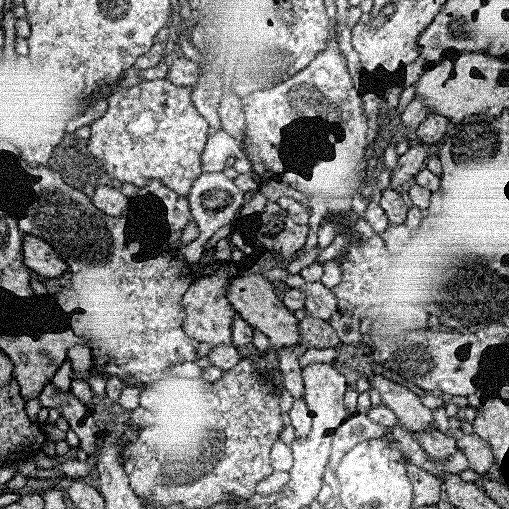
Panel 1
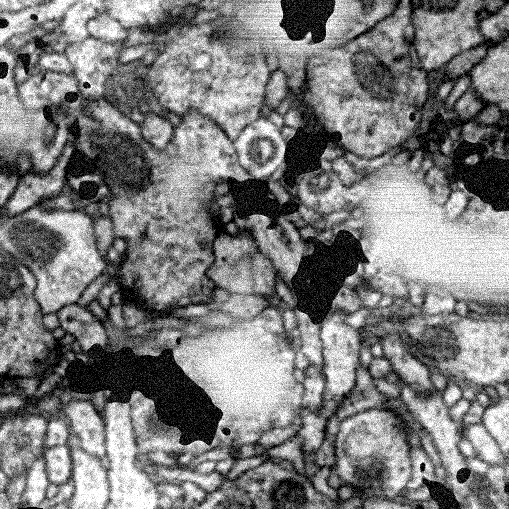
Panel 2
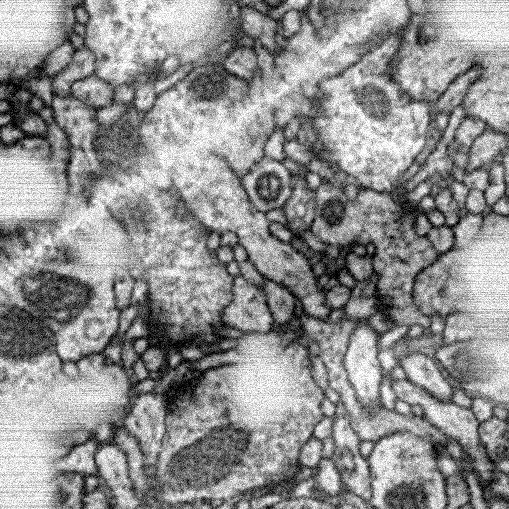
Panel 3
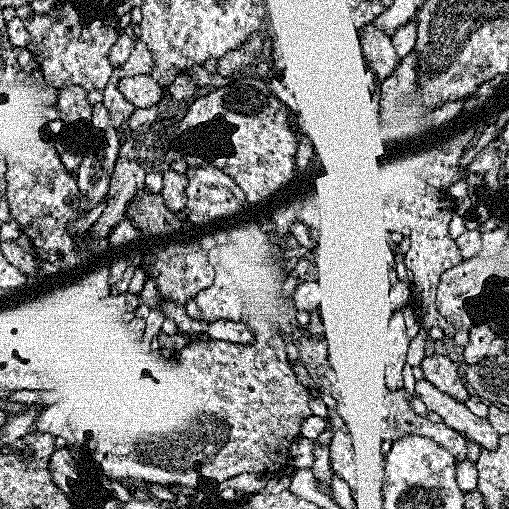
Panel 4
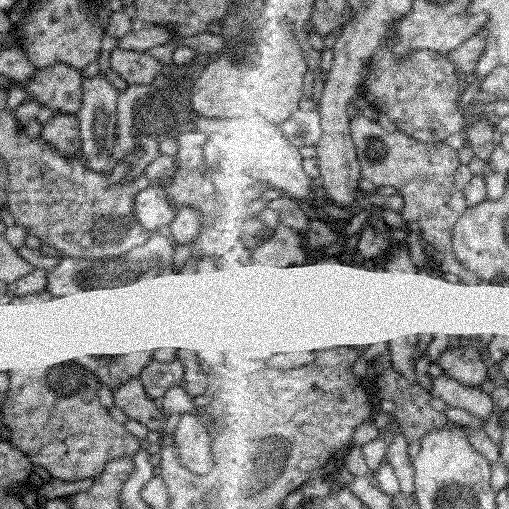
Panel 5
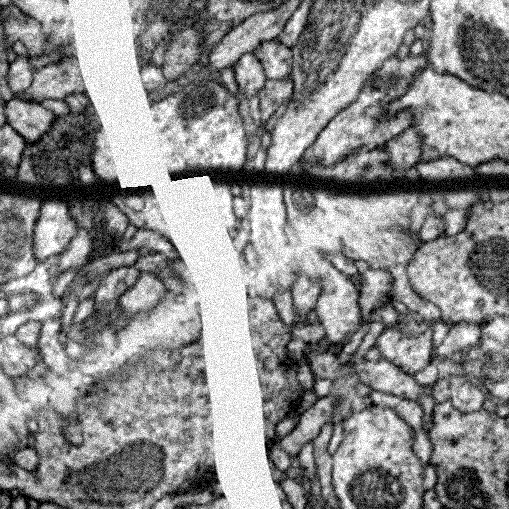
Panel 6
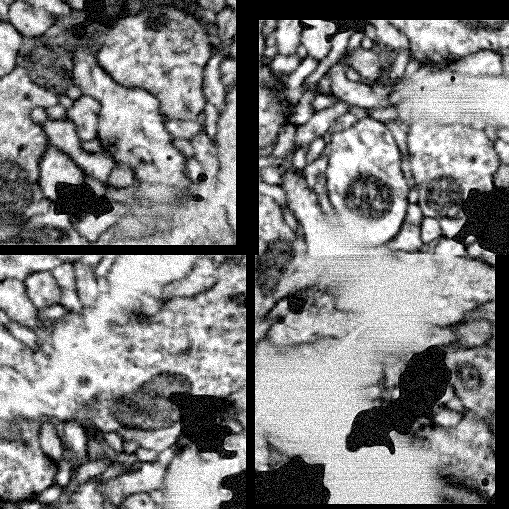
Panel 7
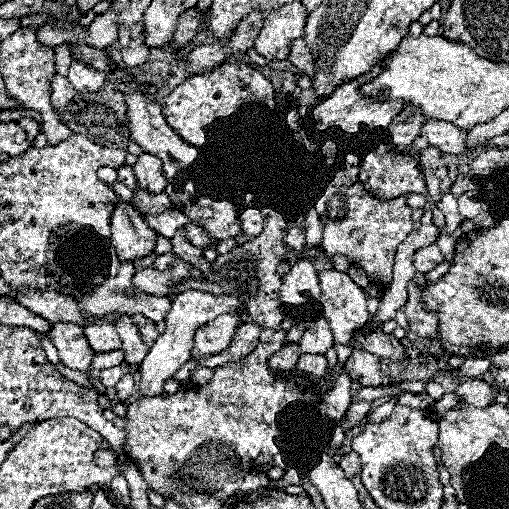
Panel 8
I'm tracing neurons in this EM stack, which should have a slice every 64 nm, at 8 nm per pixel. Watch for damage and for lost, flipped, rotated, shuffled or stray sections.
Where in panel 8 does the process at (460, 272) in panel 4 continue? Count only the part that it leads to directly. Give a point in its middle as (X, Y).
(507, 281)

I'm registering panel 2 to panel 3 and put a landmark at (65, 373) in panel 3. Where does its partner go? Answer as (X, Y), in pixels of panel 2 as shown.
(42, 318)

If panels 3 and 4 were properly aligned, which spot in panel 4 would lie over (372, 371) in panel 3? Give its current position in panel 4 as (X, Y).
(400, 370)

